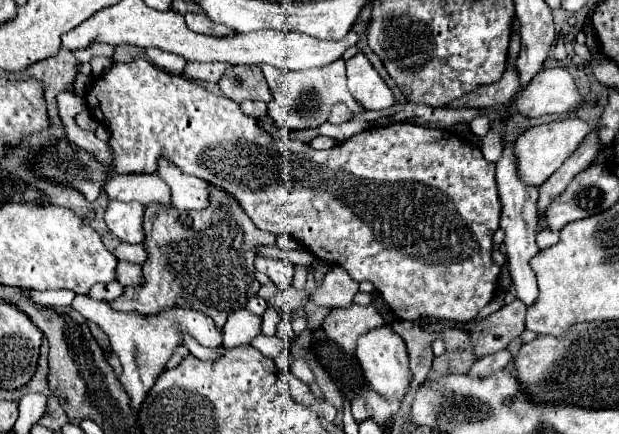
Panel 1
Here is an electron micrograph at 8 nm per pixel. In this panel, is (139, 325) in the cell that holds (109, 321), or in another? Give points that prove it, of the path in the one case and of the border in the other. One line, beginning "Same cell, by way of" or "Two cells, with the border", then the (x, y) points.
Same cell, by way of (124, 328)

